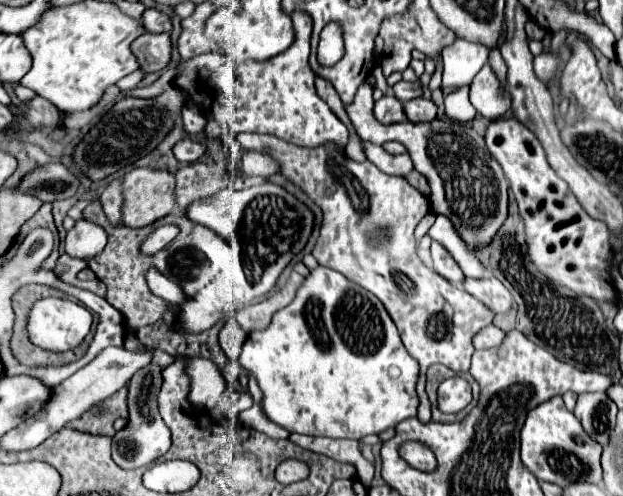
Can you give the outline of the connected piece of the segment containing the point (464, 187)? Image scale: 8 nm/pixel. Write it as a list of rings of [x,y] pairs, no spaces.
[[[364,81],[358,89],[358,95],[354,97],[354,103],[346,107],[346,113],[358,135],[364,141],[376,145],[382,145],[386,141],[402,143],[412,157],[414,169],[428,179],[428,185],[432,189],[430,201],[434,205],[434,211],[446,215],[470,247],[486,245],[502,225],[508,201],[508,183],[498,161],[486,151],[482,137],[468,127],[458,127],[440,119],[432,123],[384,125],[376,121],[372,105],[372,85]]]

